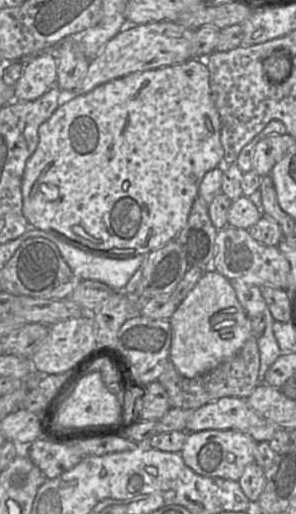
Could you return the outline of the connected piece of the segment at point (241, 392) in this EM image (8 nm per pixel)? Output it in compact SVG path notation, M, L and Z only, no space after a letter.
M250 335L238 354L205 374L186 378L179 374L173 363L168 359L163 372L157 381L164 387L168 394L170 406L180 409L197 409L209 402L222 397L237 397L247 399L258 383L260 368L260 354L257 345L257 337Z

